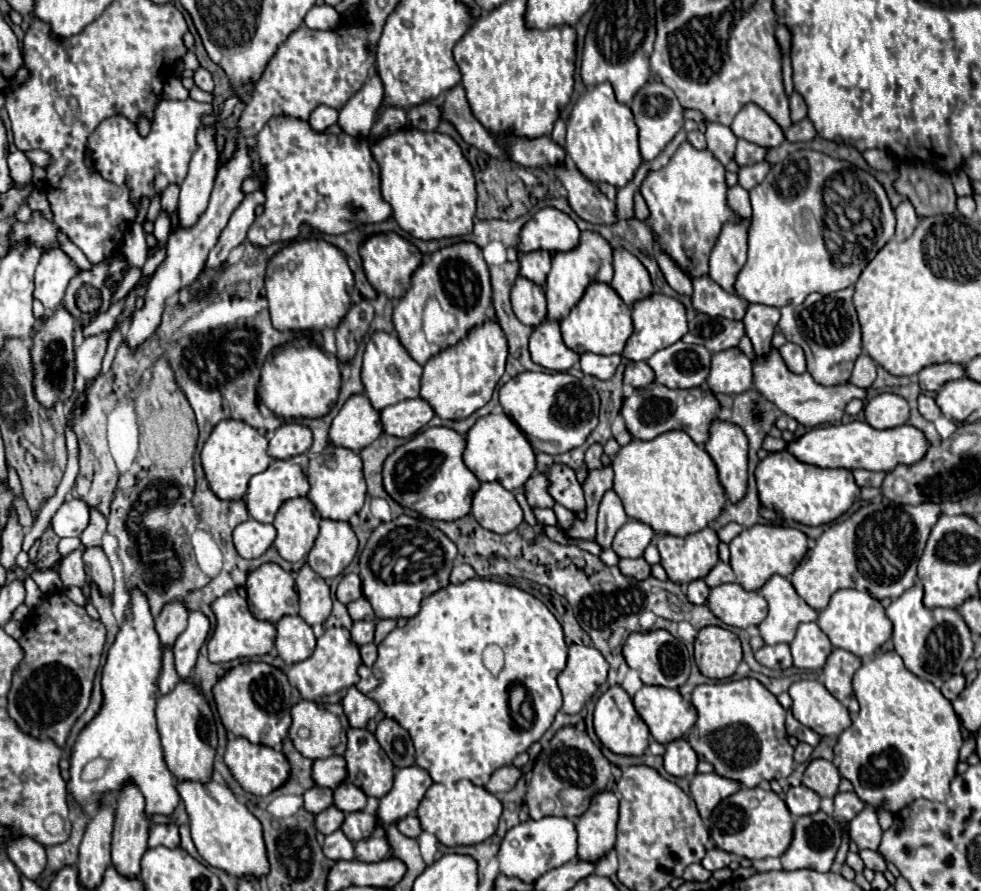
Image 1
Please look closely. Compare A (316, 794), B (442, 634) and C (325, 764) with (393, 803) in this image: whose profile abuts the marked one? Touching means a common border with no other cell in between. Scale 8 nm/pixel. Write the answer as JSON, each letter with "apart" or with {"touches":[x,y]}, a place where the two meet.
{"A":"apart","B":{"touches":[425,771]},"C":"apart"}

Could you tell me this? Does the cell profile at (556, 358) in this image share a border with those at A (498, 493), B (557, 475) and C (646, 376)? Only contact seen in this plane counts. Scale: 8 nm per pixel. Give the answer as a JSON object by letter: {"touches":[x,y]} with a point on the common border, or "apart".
{"A":"apart","B":"apart","C":"apart"}

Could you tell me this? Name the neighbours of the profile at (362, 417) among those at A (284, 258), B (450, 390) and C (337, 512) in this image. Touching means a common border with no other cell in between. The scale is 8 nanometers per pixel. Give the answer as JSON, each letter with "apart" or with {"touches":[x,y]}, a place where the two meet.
{"A":"apart","B":"apart","C":{"touches":[343,447]}}

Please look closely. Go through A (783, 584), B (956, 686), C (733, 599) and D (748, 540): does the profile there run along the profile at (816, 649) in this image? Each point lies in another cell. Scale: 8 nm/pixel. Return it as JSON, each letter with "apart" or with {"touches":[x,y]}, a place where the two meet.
{"A":{"touches":[797,628]},"B":"apart","C":"apart","D":"apart"}

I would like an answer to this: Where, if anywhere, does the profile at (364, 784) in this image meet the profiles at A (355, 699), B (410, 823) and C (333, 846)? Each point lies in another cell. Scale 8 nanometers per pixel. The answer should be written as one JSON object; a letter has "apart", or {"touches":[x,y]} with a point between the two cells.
{"A":{"touches":[356,727]},"B":"apart","C":"apart"}

